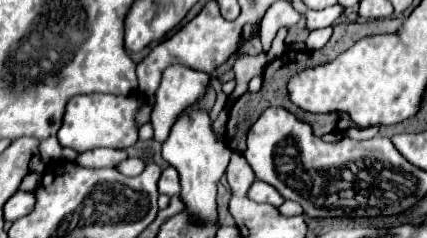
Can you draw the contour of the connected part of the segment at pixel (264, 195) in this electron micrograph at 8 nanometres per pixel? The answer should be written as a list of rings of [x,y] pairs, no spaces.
[[[255,180],[251,190],[249,190],[249,198],[253,198],[255,202],[269,202],[273,206],[281,206],[283,204],[283,196],[267,182]]]

